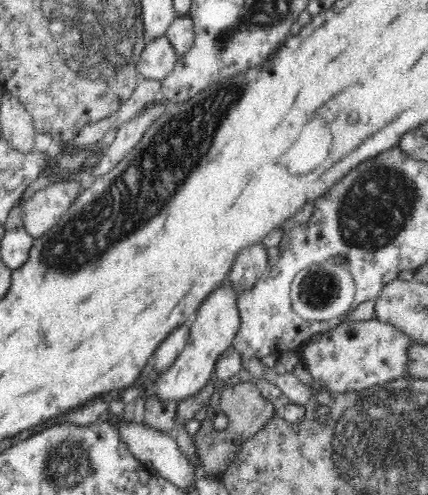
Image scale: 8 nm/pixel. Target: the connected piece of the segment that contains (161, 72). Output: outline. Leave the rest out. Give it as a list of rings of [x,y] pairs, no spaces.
[[[165,34],[158,39],[150,40],[139,54],[140,60],[136,65],[140,79],[162,82],[172,72],[179,60],[174,47]]]

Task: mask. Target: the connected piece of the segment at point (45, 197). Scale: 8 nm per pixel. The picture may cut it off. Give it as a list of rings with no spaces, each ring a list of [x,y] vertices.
[[[62,181],[35,192],[22,204],[23,226],[30,236],[37,239],[58,224],[82,190],[78,181]]]

